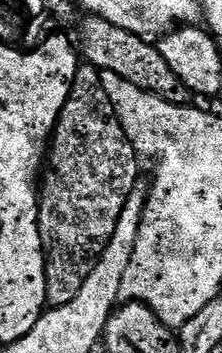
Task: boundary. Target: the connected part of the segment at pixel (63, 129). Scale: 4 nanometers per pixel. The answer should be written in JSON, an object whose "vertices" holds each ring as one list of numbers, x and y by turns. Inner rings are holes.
{"vertices":[[88,63,78,64,77,74,71,87,71,95,63,107,53,130,51,148,47,153,47,168,39,185,39,231,45,248,45,270,47,271,46,302,50,306,65,304,74,299,87,277,91,275,103,251,106,250,115,232,119,215,123,212,124,204,131,195,132,188,139,182,137,161,139,154,133,150,133,144,127,139,123,127,116,119,111,119,108,112,93,113,88,117,89,108,93,101,89,93,102,92,101,70]]}

